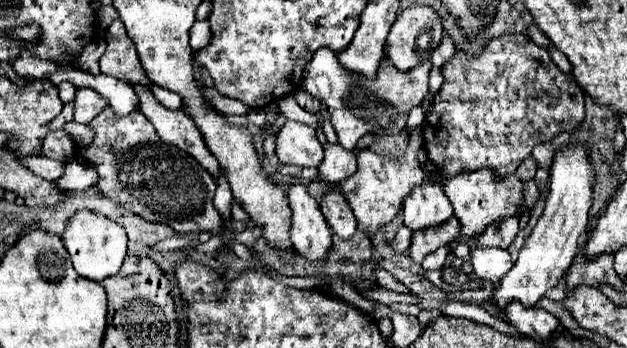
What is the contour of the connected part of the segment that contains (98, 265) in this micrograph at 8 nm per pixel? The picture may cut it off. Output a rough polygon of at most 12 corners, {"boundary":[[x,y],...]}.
{"boundary":[[78,211],[64,247],[78,275],[104,281],[126,257],[124,227]]}

